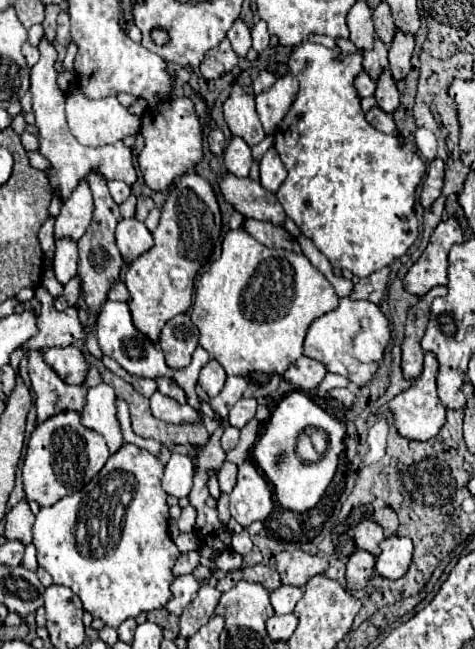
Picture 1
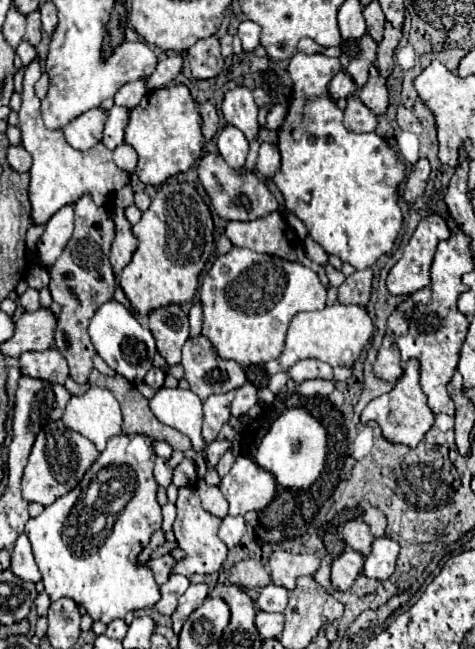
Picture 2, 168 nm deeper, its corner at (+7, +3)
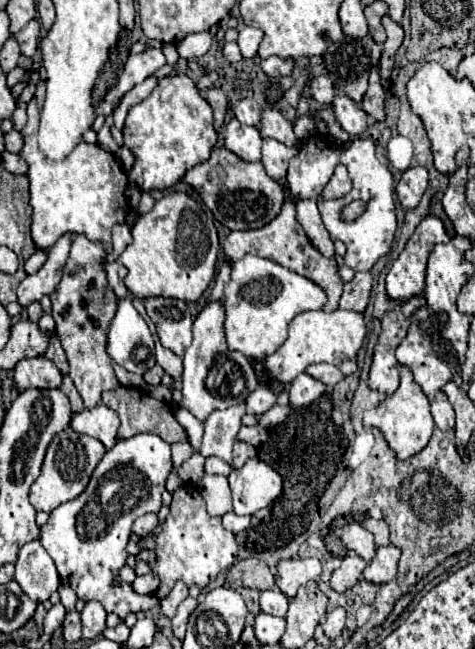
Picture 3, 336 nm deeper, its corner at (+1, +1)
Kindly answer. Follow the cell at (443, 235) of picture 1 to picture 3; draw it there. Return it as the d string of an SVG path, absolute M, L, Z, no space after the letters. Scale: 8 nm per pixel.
M426 216L414 230L414 234L410 236L410 240L406 242L406 248L400 252L400 256L394 260L390 272L386 274L386 292L390 298L394 300L408 300L412 296L422 294L424 290L424 278L426 278L426 262L428 262L428 254L432 252L434 244L438 242L448 242L448 234L444 230L444 224L440 218L436 216Z

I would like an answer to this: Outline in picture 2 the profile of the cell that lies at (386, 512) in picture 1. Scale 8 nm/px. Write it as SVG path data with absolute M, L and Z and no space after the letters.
M370 506L366 512L364 512L364 522L370 526L372 534L376 538L384 536L384 530L386 530L386 516L384 512L380 512L376 506Z

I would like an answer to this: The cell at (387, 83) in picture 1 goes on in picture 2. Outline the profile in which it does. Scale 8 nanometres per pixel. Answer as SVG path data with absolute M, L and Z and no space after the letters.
M376 66L370 68L370 78L364 84L364 88L360 90L360 98L374 114L386 112L386 108L388 108L388 88L386 88L386 80L378 74Z

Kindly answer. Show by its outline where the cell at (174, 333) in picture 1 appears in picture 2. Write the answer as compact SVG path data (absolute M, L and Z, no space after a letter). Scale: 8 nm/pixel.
M178 304L158 308L148 316L148 328L156 338L160 356L164 356L170 366L180 364L182 346L188 340L188 316L184 310Z

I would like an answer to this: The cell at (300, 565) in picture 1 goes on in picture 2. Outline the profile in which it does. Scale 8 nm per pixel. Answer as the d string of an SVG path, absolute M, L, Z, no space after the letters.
M276 550L270 556L270 572L272 582L278 586L284 586L288 590L294 590L296 580L300 576L310 576L318 570L320 558L316 554L292 554L286 550Z

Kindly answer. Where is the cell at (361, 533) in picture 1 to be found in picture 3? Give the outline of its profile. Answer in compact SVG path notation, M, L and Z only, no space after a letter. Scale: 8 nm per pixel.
M350 522L342 528L342 536L340 540L344 542L344 546L352 552L356 552L360 558L364 558L366 562L374 558L376 554L376 544L374 544L374 536L358 522Z

